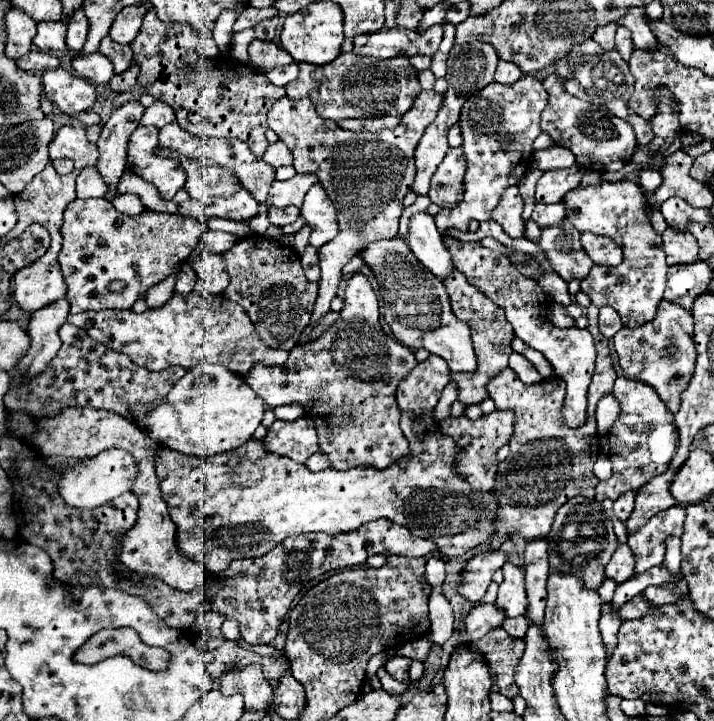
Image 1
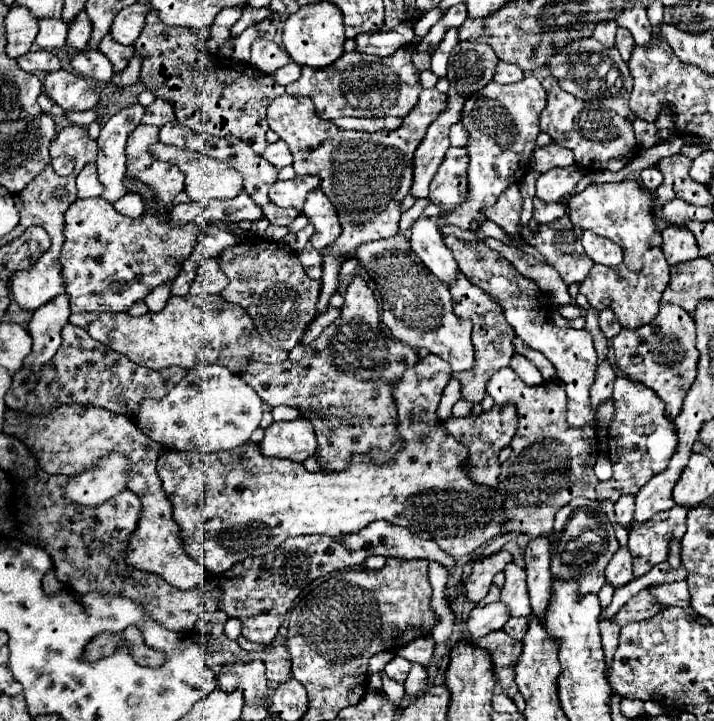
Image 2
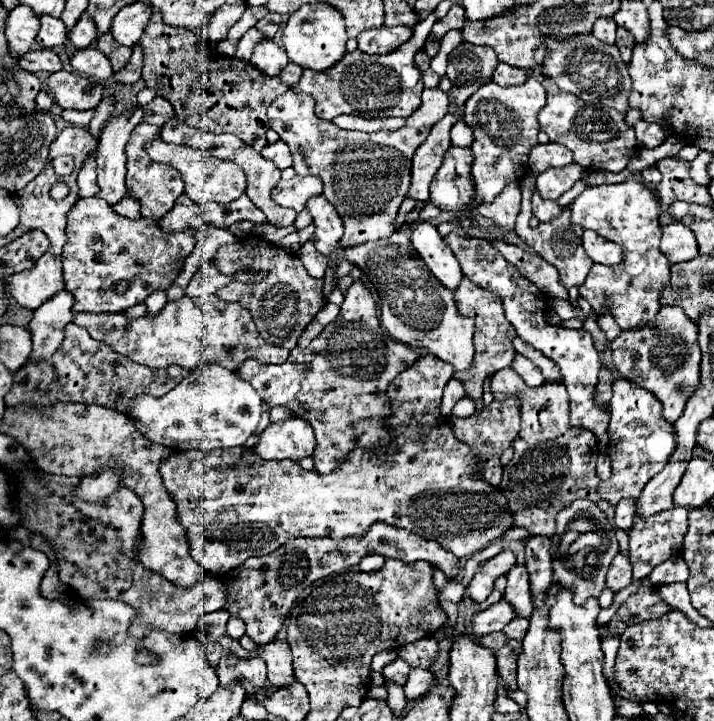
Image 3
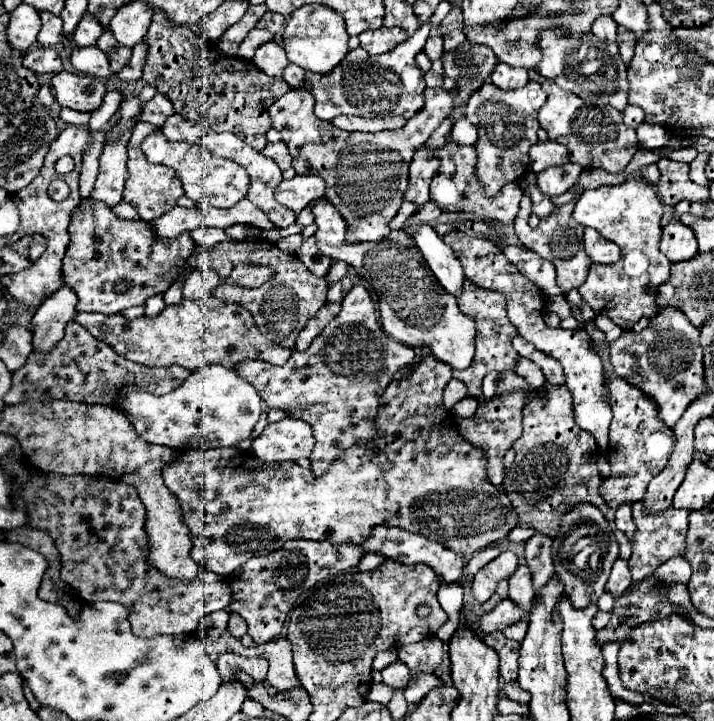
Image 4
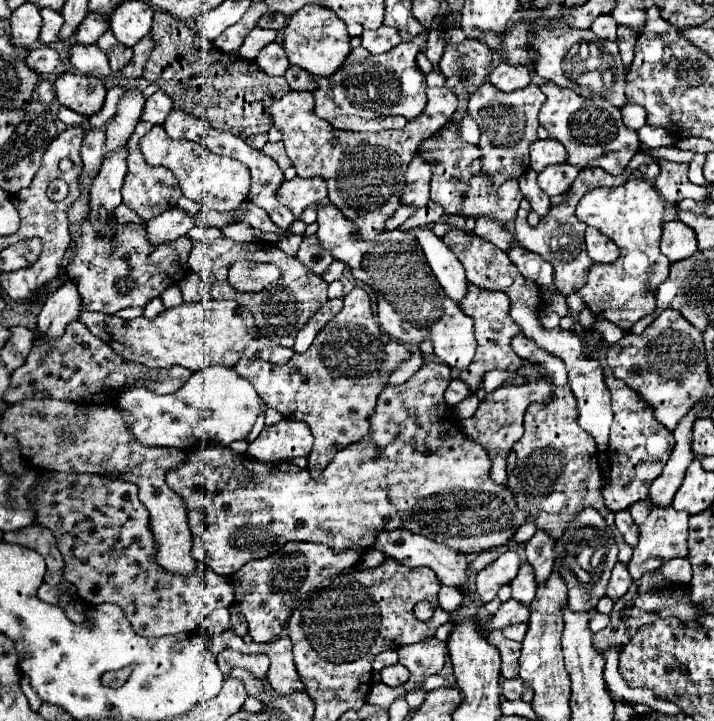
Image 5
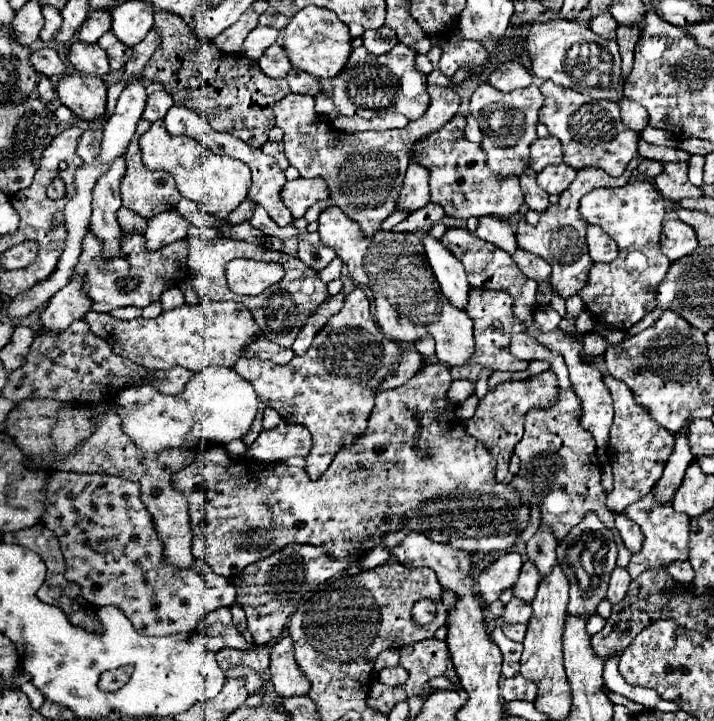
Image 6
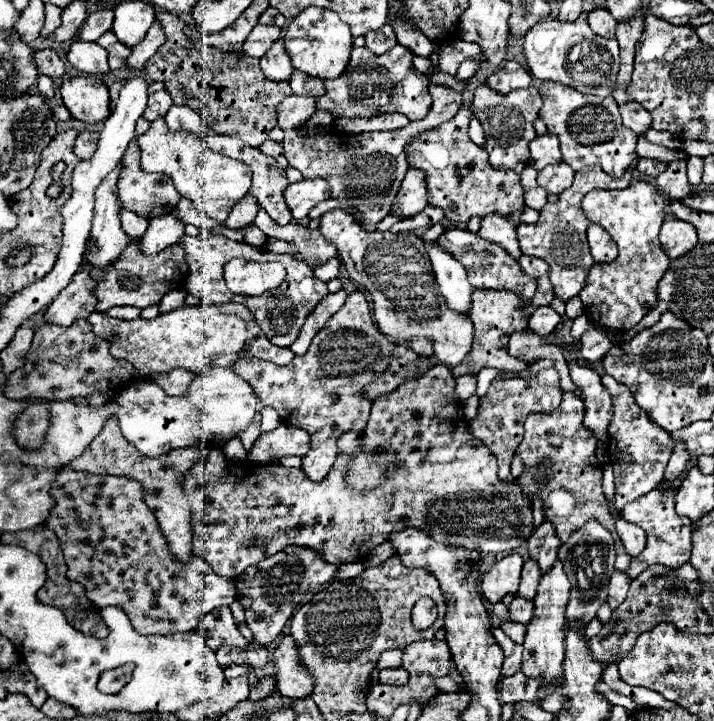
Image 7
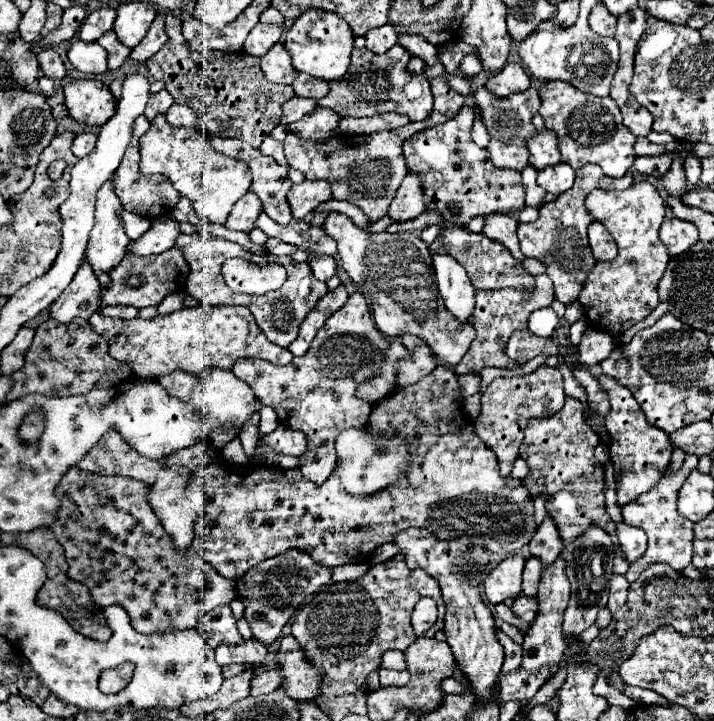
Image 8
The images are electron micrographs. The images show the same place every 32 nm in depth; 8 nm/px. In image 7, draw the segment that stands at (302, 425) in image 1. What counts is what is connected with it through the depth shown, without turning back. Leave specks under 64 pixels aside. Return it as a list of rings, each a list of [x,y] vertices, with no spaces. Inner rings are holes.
[[[280,424],[272,432],[264,432],[254,442],[254,448],[248,452],[248,460],[266,464],[284,456],[306,456],[310,450],[310,434],[302,428]]]

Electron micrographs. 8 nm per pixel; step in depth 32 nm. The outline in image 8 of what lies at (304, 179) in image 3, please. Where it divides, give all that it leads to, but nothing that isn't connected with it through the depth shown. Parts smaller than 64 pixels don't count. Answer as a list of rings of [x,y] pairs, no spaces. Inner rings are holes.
[[[304,180],[300,184],[294,184],[288,192],[288,204],[292,208],[292,216],[296,220],[302,220],[308,212],[312,212],[320,202],[326,202],[332,198],[330,184],[324,180]]]

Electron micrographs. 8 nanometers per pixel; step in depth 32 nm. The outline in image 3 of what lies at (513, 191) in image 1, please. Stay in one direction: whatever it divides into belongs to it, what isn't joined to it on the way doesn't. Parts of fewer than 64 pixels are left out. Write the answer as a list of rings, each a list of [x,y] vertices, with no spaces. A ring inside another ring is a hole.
[[[508,184],[504,194],[500,194],[492,204],[482,204],[482,216],[490,218],[494,224],[514,230],[516,218],[520,214],[520,186]]]

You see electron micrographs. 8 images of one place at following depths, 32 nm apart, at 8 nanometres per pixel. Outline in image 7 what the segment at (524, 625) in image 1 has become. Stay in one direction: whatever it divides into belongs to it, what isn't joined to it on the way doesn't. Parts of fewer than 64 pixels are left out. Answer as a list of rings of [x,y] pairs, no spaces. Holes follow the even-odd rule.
[[[504,622],[500,628],[504,630],[504,634],[506,634],[510,640],[514,640],[514,642],[520,642],[520,644],[524,642],[524,634],[526,634],[526,626],[524,626],[524,624]]]

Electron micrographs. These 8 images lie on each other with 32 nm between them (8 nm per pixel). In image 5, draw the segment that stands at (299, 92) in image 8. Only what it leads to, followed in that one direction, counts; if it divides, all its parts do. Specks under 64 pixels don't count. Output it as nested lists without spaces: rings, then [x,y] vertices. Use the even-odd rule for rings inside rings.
[[[290,66],[284,74],[286,82],[290,84],[292,90],[308,90],[312,92],[312,88],[316,88],[316,84],[312,84],[312,78],[308,76],[308,72],[304,72],[302,68],[296,68],[296,66]]]

